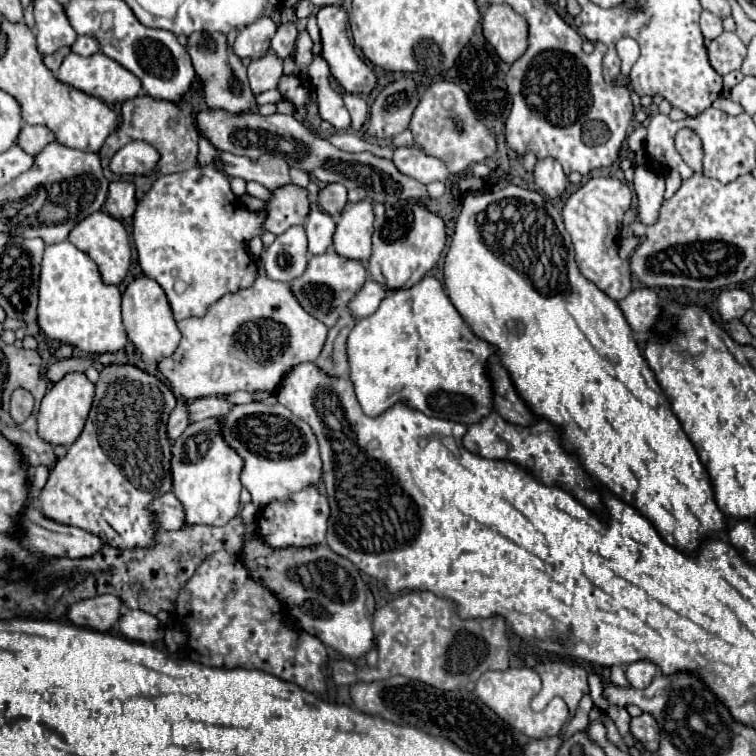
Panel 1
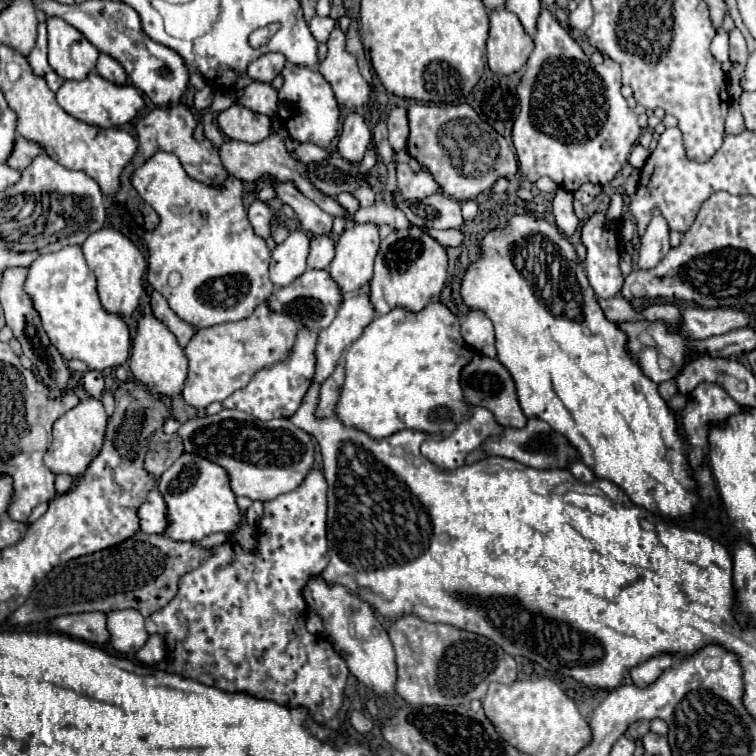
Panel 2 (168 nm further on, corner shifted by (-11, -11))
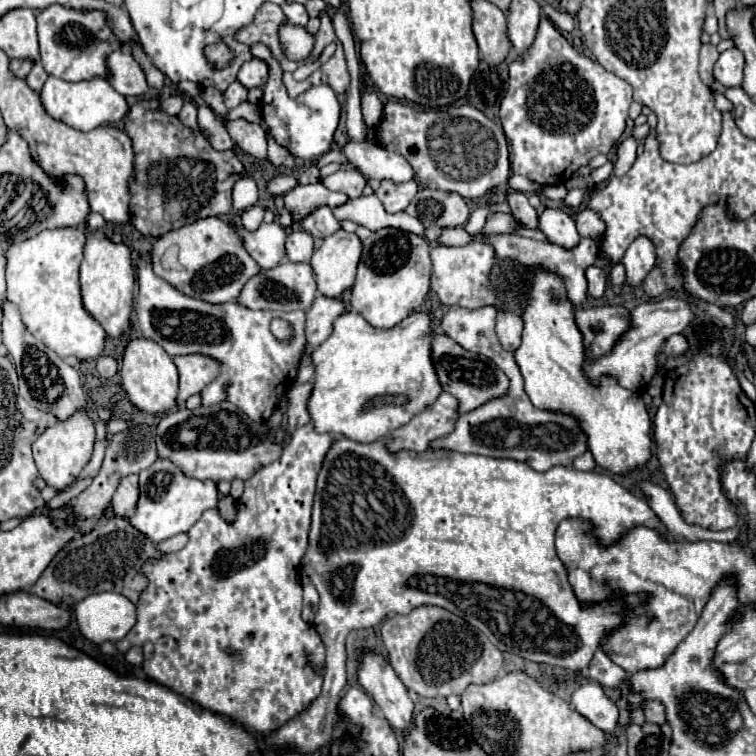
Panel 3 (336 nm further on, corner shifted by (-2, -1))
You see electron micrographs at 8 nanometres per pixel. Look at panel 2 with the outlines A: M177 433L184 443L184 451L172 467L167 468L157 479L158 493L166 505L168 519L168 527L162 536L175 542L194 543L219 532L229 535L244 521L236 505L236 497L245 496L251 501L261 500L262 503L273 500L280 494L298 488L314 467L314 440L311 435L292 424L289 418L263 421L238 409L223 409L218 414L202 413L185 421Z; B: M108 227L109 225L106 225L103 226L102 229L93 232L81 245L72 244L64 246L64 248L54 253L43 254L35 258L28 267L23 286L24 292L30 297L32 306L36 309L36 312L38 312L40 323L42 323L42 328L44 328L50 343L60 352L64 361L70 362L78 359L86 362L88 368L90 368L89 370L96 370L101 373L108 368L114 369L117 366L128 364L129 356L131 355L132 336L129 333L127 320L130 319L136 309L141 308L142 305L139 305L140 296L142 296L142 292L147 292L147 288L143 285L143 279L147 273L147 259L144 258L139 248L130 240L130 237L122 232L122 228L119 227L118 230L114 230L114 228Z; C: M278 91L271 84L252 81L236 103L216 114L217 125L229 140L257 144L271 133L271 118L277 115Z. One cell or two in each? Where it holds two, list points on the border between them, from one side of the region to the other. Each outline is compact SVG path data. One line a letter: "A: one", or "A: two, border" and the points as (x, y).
A: two, border (183, 453), (193, 452), (218, 464), (227, 473), (229, 488), (236, 496)
B: two, border (81, 245), (82, 255), (95, 278), (95, 290), (101, 305), (126, 320)
C: two, border (236, 103), (256, 113), (263, 113), (270, 119)

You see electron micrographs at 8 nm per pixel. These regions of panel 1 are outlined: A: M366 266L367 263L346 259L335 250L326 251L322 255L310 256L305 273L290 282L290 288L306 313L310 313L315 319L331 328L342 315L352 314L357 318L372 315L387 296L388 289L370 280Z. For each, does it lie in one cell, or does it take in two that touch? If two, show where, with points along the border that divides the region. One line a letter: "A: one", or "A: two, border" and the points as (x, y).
A: two, border (369, 280), (349, 301), (348, 308), (350, 313)

